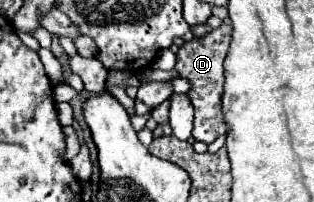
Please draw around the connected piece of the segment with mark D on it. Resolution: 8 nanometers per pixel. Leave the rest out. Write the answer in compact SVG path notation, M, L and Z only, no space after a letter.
M221 25L219 29L211 31L203 39L191 39L177 51L177 65L175 71L179 77L185 77L191 83L191 91L187 93L193 107L195 107L195 123L193 123L193 137L195 141L213 143L219 135L227 133L223 111L221 111L221 97L223 97L223 61L227 57L227 49L231 43L231 25Z

